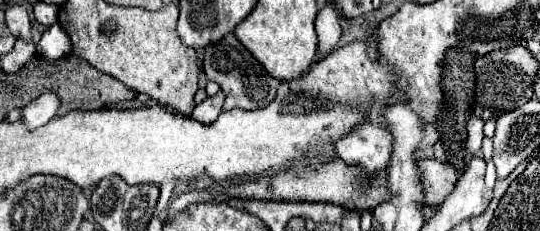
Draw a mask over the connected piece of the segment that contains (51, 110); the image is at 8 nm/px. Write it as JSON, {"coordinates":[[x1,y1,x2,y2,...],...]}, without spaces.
{"coordinates":[[45,91,41,93,35,101,31,101,25,109,23,109,23,121,29,129,37,129,41,125,45,125,49,119,53,119,57,115,59,109,59,95,53,91]]}

